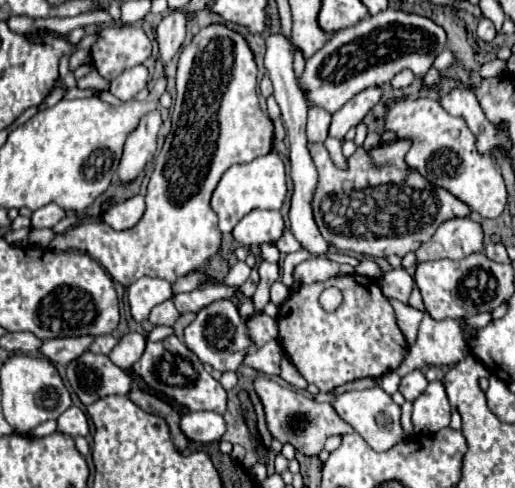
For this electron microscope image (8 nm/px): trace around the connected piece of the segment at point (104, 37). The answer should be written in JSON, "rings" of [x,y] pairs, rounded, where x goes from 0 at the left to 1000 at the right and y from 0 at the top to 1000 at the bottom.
{"rings":[[[221,51],[221,55],[198,55],[190,64],[190,84],[179,92],[179,125],[190,141],[190,150],[217,166],[225,162],[241,141],[264,137],[280,129],[295,109],[295,84],[280,68],[272,51]]]}

